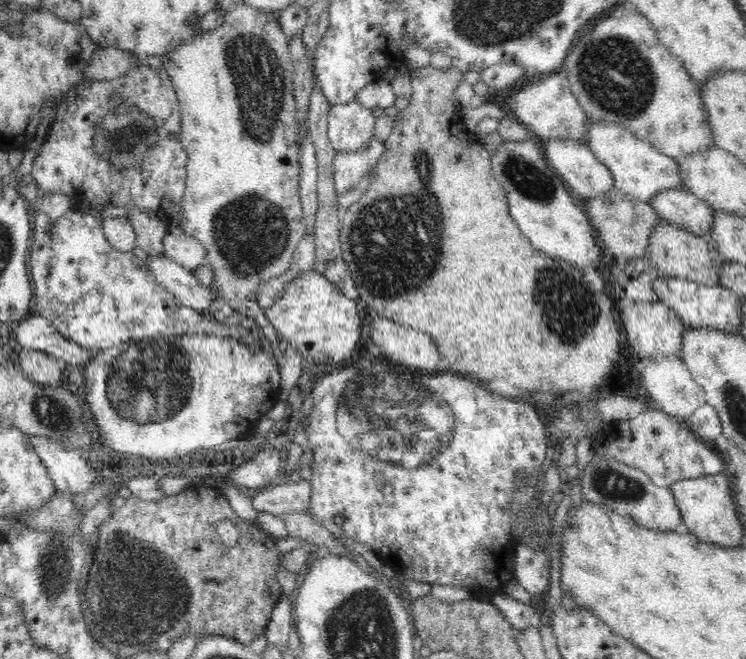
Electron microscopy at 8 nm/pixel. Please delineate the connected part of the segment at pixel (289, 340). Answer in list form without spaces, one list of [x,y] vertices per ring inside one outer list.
[[[312,268],[294,277],[286,285],[286,292],[264,312],[283,343],[290,344],[304,362],[313,360],[316,364],[335,367],[340,362],[349,363],[359,350],[362,318],[358,315],[356,303],[356,300],[343,296],[336,284]]]

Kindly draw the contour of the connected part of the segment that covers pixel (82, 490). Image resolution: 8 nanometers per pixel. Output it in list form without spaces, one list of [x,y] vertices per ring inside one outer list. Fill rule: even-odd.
[[[28,435],[27,441],[47,468],[48,474],[55,482],[58,491],[81,497],[92,487],[98,476],[95,470],[88,466],[88,462],[84,458],[80,458],[80,452],[72,451],[70,448],[64,449],[58,441],[42,435]]]

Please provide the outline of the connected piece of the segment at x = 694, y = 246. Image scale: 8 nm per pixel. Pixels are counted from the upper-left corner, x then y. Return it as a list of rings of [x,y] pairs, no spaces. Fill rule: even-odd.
[[[662,218],[652,231],[646,259],[661,274],[709,286],[718,286],[720,285],[719,266],[726,260],[715,246],[716,242],[709,236],[695,235]]]

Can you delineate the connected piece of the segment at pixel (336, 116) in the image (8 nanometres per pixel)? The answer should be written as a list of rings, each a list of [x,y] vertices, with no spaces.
[[[352,100],[348,104],[336,104],[331,106],[327,120],[327,133],[329,142],[334,146],[336,153],[359,152],[367,148],[375,129],[374,116],[371,109],[364,108],[358,100]]]

